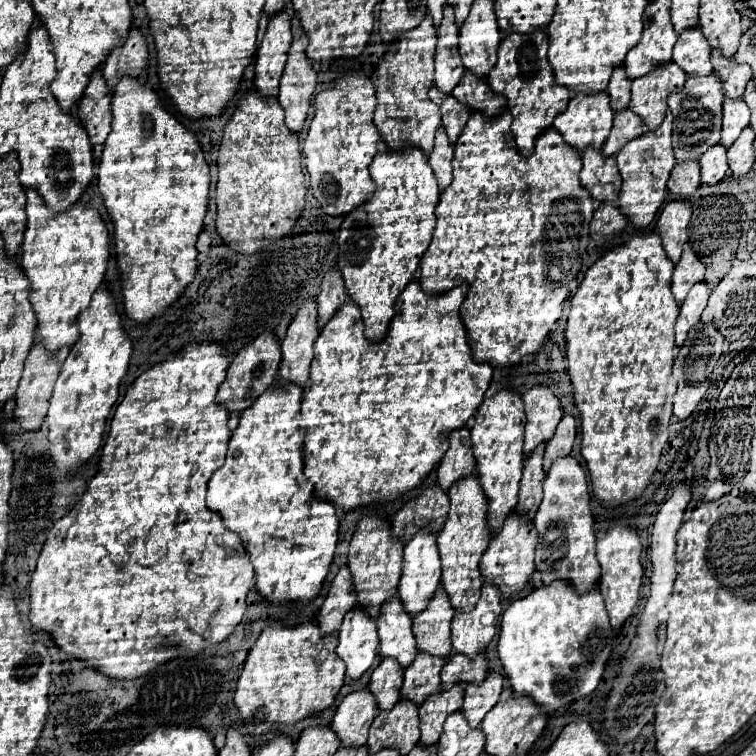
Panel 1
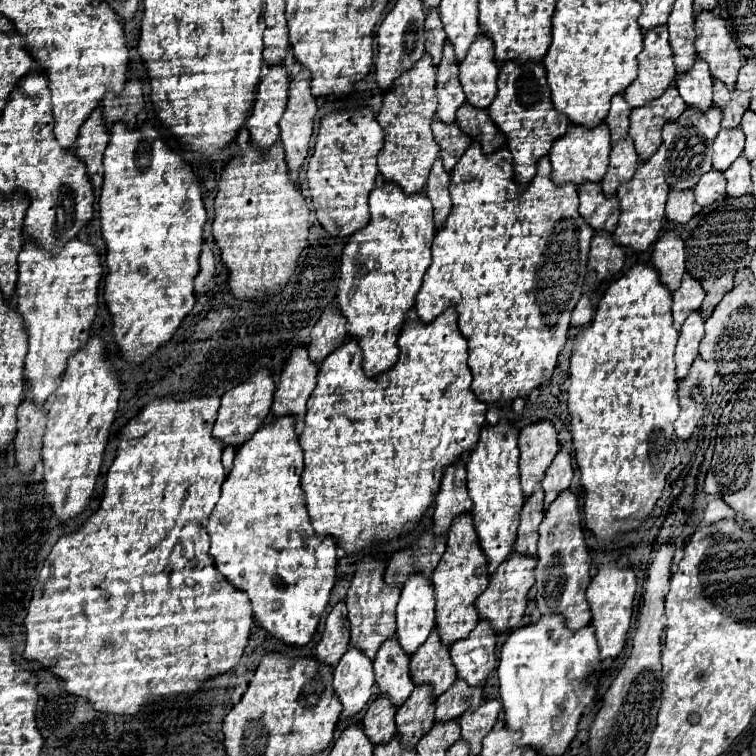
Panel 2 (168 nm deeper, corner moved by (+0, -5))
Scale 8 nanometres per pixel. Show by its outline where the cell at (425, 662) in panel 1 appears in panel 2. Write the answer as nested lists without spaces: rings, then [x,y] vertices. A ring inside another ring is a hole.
[[[415,686],[409,700],[397,710],[395,716],[397,734],[401,738],[403,748],[413,750],[417,746],[419,738],[423,738],[427,730],[431,730],[433,714],[435,714],[435,702],[431,696],[431,688]]]

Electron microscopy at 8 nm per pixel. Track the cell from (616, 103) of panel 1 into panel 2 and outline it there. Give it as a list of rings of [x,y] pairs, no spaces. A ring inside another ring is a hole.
[[[615,96],[611,100],[611,110],[609,110],[609,116],[605,120],[605,124],[609,126],[611,130],[611,142],[619,142],[627,136],[627,130],[629,130],[629,108],[627,108],[627,102],[623,100],[623,96]]]

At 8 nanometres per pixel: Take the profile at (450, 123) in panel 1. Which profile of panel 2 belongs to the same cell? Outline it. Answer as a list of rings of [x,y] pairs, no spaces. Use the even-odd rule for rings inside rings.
[[[437,118],[433,120],[433,138],[441,146],[441,160],[447,172],[455,168],[467,146],[471,146],[471,138],[467,138],[457,124],[441,124]]]

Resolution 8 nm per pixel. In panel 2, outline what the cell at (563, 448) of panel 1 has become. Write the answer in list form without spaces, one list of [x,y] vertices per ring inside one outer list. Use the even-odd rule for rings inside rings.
[[[561,448],[541,482],[545,492],[545,510],[547,510],[547,504],[551,504],[563,490],[571,488],[571,478],[573,478],[571,456],[565,448]]]

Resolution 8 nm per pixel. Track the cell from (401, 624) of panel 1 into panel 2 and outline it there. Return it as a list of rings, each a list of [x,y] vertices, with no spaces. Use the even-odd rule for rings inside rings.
[[[391,638],[379,648],[373,666],[379,694],[387,696],[391,704],[399,708],[413,690],[413,682],[409,676],[409,656],[401,650],[399,642]]]

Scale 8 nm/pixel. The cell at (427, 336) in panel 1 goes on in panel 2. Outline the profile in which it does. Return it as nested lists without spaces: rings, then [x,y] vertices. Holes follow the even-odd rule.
[[[449,308],[447,312],[443,312],[431,324],[423,324],[421,320],[407,320],[403,330],[401,330],[401,336],[399,336],[399,350],[401,350],[399,362],[393,366],[393,370],[387,370],[385,374],[375,376],[375,378],[367,378],[363,374],[363,368],[361,368],[361,358],[363,358],[361,348],[355,344],[355,338],[351,338],[349,342],[339,346],[333,354],[329,354],[321,362],[319,376],[317,376],[317,388],[313,390],[313,394],[307,402],[305,430],[303,430],[303,436],[299,438],[301,448],[305,452],[305,470],[303,470],[303,476],[301,476],[301,488],[305,492],[305,504],[307,504],[309,518],[311,518],[311,524],[313,524],[315,532],[319,536],[329,536],[335,542],[341,542],[347,554],[357,554],[363,548],[371,546],[371,544],[391,542],[391,540],[415,530],[419,526],[423,514],[429,510],[429,506],[433,502],[433,496],[439,492],[443,470],[447,466],[459,462],[459,458],[465,452],[471,452],[475,448],[475,444],[479,440],[479,432],[485,424],[487,406],[483,402],[479,402],[477,396],[471,392],[471,380],[473,378],[471,378],[471,370],[467,366],[467,340],[457,328],[455,308]]]

